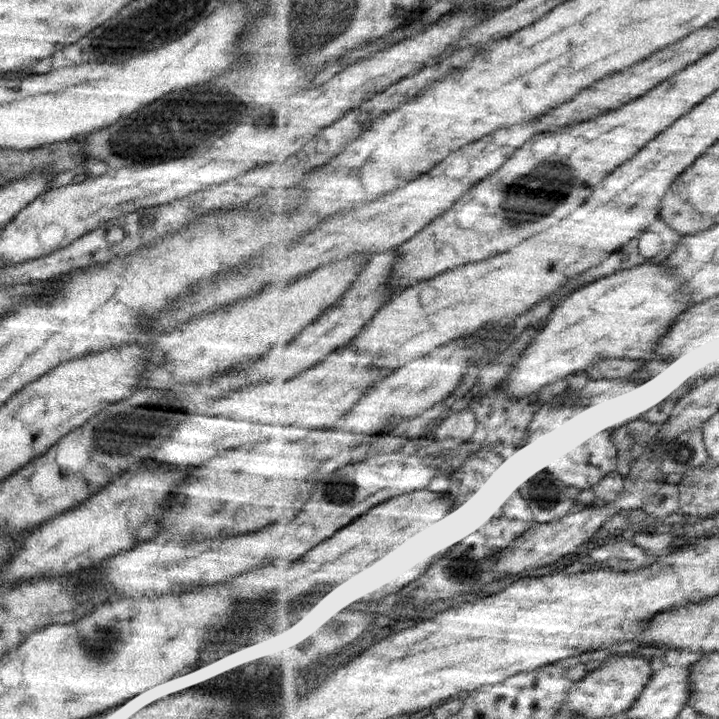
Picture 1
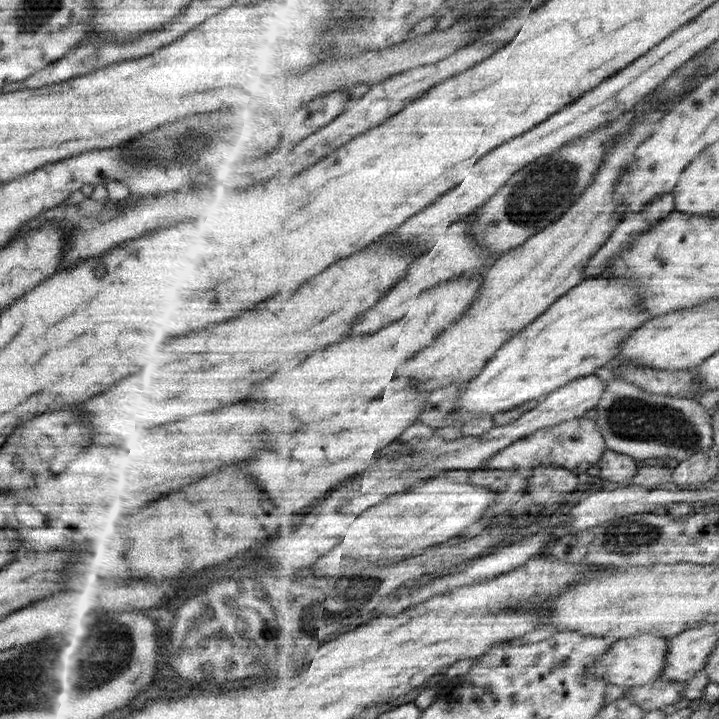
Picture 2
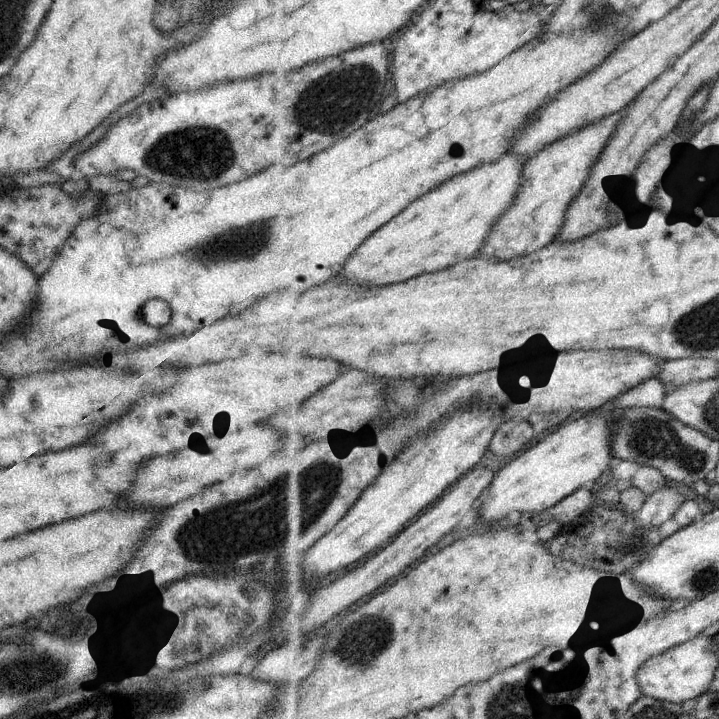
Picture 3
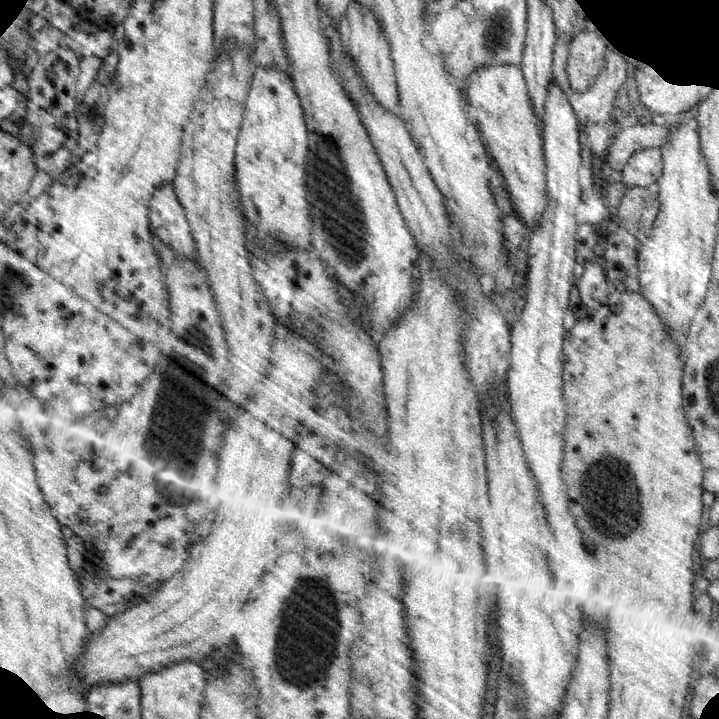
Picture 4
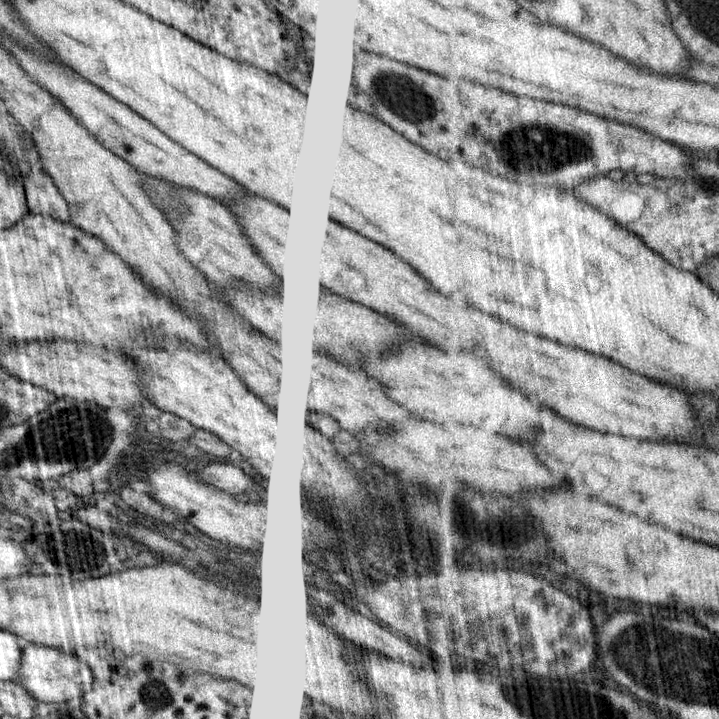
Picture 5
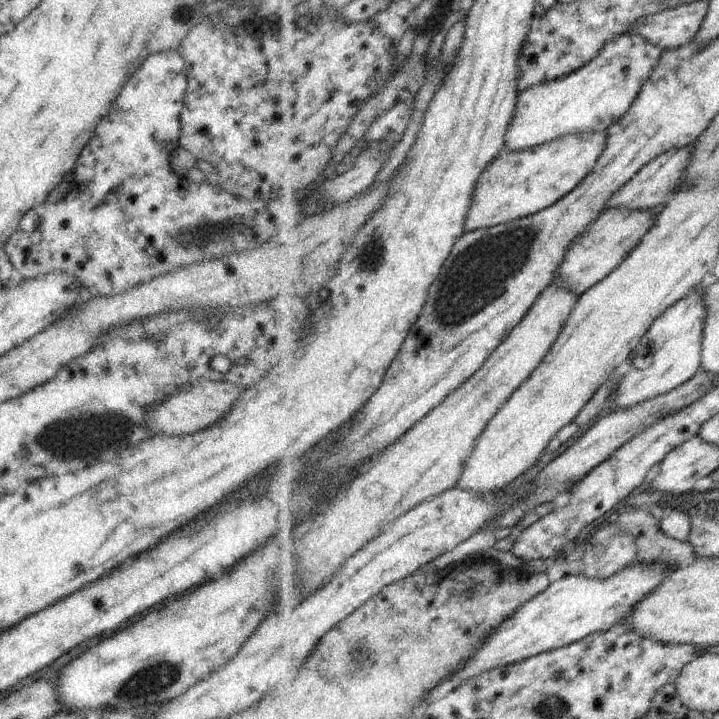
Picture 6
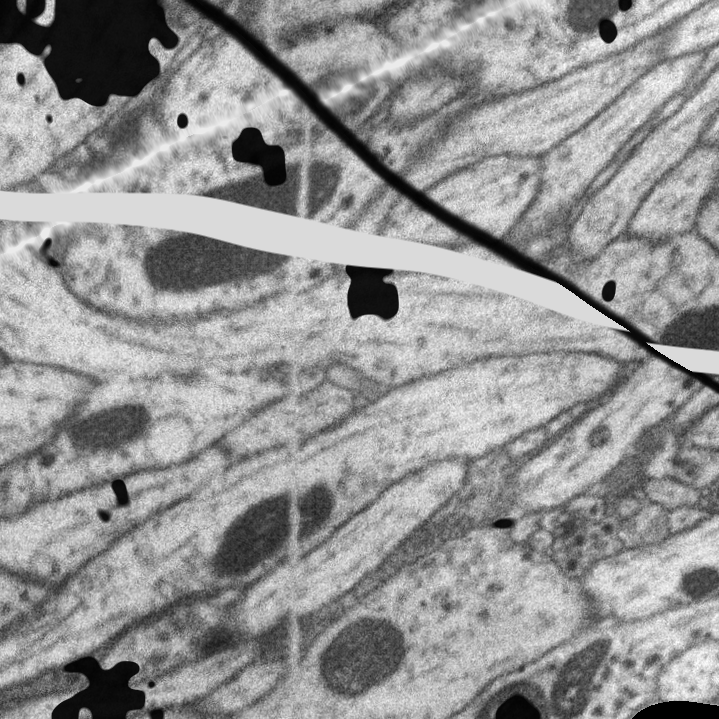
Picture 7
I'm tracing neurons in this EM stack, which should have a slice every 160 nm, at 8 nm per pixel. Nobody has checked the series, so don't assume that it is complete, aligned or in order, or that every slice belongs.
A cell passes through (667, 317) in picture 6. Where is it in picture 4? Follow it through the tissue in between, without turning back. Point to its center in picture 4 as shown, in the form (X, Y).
(507, 118)

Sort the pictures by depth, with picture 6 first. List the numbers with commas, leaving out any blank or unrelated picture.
6, 4, 7, 3, 5, 2, 1

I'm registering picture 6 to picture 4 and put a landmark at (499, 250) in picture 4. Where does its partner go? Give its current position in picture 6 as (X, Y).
(523, 438)

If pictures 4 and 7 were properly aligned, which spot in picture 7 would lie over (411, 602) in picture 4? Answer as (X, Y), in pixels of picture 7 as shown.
(175, 514)

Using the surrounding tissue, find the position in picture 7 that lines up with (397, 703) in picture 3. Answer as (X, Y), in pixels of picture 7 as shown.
(395, 718)

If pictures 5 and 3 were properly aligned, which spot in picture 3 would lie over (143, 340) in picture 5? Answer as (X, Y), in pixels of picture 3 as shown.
(567, 335)

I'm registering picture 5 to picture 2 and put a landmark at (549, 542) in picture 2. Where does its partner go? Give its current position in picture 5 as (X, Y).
(157, 555)

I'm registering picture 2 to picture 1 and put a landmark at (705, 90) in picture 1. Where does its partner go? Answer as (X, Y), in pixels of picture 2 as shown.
(712, 79)

